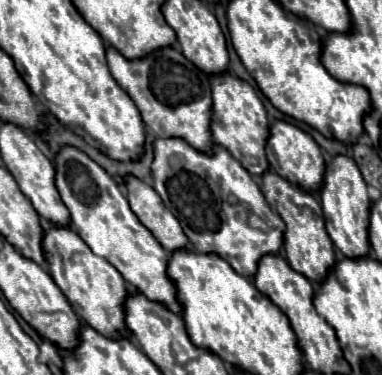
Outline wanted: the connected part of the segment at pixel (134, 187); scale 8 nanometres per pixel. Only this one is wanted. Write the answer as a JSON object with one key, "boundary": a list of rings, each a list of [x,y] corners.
{"boundary":[[[126,177],[126,189],[130,209],[166,251],[174,253],[188,247],[188,237],[178,219],[164,207],[162,199],[148,183],[136,177]]]}

